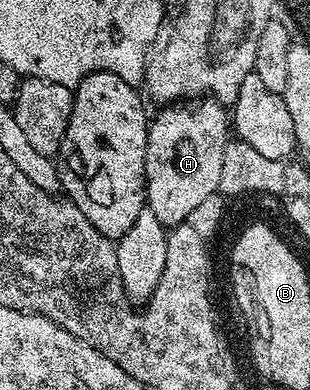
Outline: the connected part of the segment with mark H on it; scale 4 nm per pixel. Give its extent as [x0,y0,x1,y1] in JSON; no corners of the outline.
[144,99,230,227]

